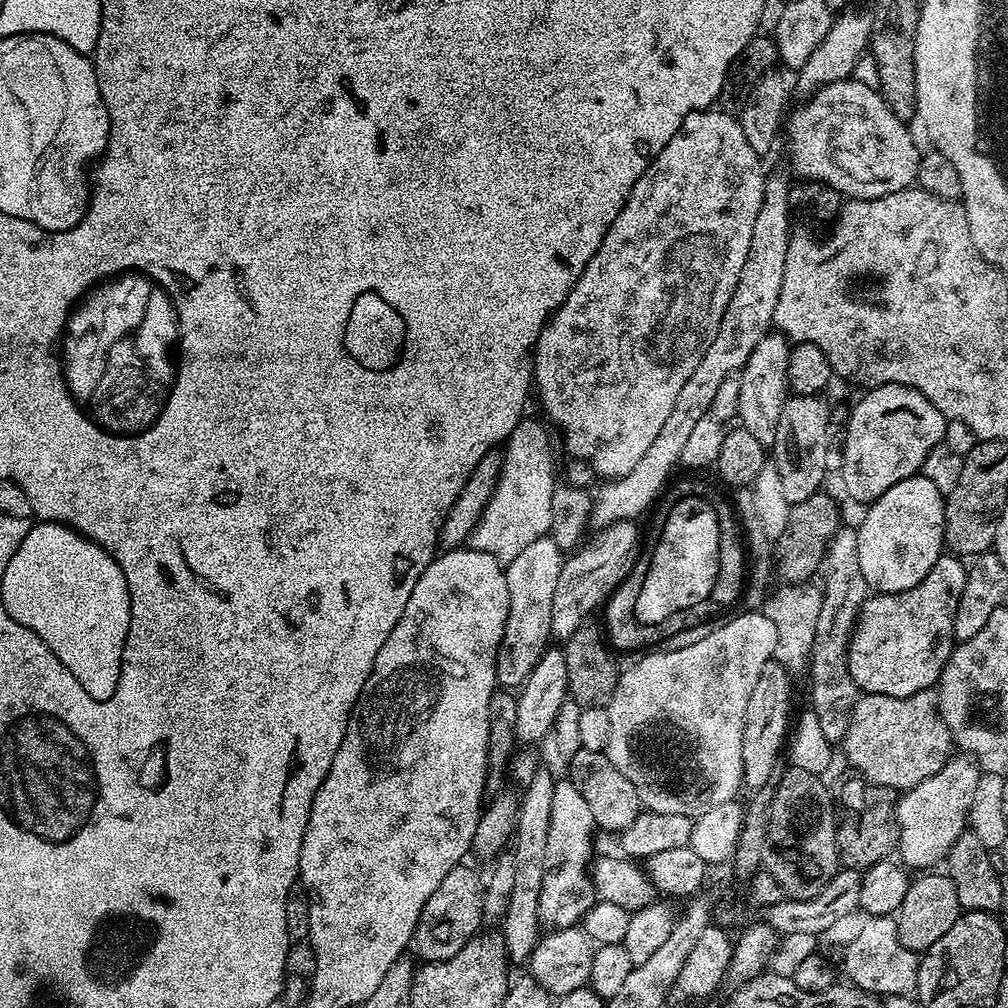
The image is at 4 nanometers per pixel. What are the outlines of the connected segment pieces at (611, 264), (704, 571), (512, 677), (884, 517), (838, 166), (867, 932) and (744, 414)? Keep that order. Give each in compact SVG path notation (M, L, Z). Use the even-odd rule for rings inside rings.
M705 110L702 112L692 112L688 116L690 117L690 136L696 136L692 140L692 146L690 146L690 160L688 160L688 172L682 168L680 170L680 180L666 180L666 186L662 188L662 192L655 192L650 190L650 186L645 187L643 184L643 178L639 179L638 183L635 183L630 194L626 198L626 202L622 206L622 210L614 218L614 222L606 230L606 234L602 238L602 242L598 246L598 250L594 254L594 258L590 258L590 262L582 270L582 274L576 280L576 285L568 292L568 296L564 299L564 303L551 313L548 317L547 324L544 325L544 329L540 331L540 337L536 340L534 346L540 350L540 366L534 370L534 384L535 387L540 387L540 400L544 403L546 412L550 419L554 423L560 424L558 426L560 432L567 432L569 437L569 447L566 450L569 457L584 460L591 463L593 471L596 472L597 477L600 478L615 478L617 476L625 476L630 472L634 466L638 466L638 462L642 459L642 454L646 454L646 450L650 450L650 442L654 442L654 438L658 438L658 434L662 430L662 425L666 423L666 418L670 418L670 410L674 410L674 402L678 402L678 390L682 390L682 386L686 386L686 382L690 378L690 374L694 374L692 364L698 366L696 360L702 362L702 355L700 352L706 354L706 346L710 346L708 340L714 342L714 334L718 334L718 326L722 322L722 314L726 310L726 306L730 302L730 294L734 294L734 286L738 286L738 278L742 274L742 266L746 266L746 258L750 254L750 242L754 238L754 222L758 219L758 212L762 210L762 198L764 197L764 181L766 179L766 171L760 165L762 162L762 156L754 152L754 148L750 146L750 143L746 140L746 136L742 132L742 126L739 119L735 115L732 116L728 112L716 112L717 110Z
M696 494L686 496L668 509L668 527L659 533L660 548L652 552L652 572L643 573L644 588L638 590L636 617L640 624L667 625L671 616L707 601L712 595L718 574L718 518L707 499L698 497Z
M550 535L535 540L530 546L526 546L526 550L518 558L507 561L504 577L510 594L510 610L504 627L502 655L498 660L498 680L505 689L516 690L523 685L541 656L542 647L544 646L542 644L549 639L551 606L553 605L554 590L557 589L561 563L562 551L552 541Z
M917 474L890 486L886 494L882 494L871 504L867 505L864 521L858 524L857 552L859 565L862 566L862 575L866 578L869 589L873 593L901 592L910 590L930 574L934 562L945 551L944 542L944 509L946 496L930 482L923 474Z
M814 95L814 102L801 103L801 108L791 116L786 124L788 130L788 160L792 168L800 176L805 176L812 182L823 182L827 187L848 198L868 200L868 188L876 184L888 184L892 178L900 176L898 172L863 172L856 167L856 157L851 156L843 160L836 157L836 142L820 142L820 99Z
M868 916L860 924L860 929L852 936L848 950L844 954L844 964L848 967L851 983L869 994L880 996L907 996L915 993L920 970L920 956L912 952L898 938L898 926L892 916Z
M769 332L759 340L758 346L750 354L739 372L737 419L750 434L762 442L766 448L775 445L778 418L786 406L788 398L786 367L792 346L788 338L780 332Z

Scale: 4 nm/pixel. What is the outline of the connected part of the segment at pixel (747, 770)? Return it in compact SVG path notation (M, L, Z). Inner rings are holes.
M776 659L767 660L758 676L758 683L750 694L750 699L744 708L742 762L744 784L752 789L758 789L768 784L778 758L783 751L788 736L788 686L790 684L789 669Z

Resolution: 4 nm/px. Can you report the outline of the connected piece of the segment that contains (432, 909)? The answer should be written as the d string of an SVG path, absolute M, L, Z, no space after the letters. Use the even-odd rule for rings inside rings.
M464 867L451 868L446 878L442 878L438 890L434 890L422 906L414 937L414 949L421 956L421 961L433 964L454 958L454 954L458 954L458 950L462 950L462 946L466 946L466 942L481 931L480 920L485 919L482 876L474 869Z

